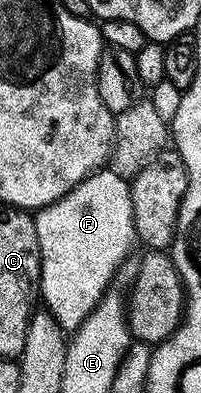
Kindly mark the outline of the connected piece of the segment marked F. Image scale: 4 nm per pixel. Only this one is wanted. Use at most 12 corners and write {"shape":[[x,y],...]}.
{"shape":[[105,167],[36,210],[39,297],[75,331],[135,246]]}

